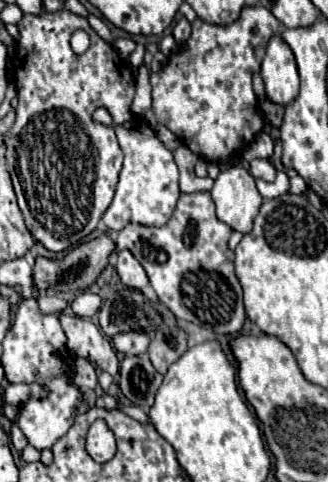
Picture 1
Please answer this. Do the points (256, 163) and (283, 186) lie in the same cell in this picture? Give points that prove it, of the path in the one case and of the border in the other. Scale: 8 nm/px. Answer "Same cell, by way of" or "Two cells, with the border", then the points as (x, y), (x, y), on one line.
Two cells, with the border (254, 177), (257, 177), (268, 183), (273, 183), (275, 182), (277, 171), (279, 168)

